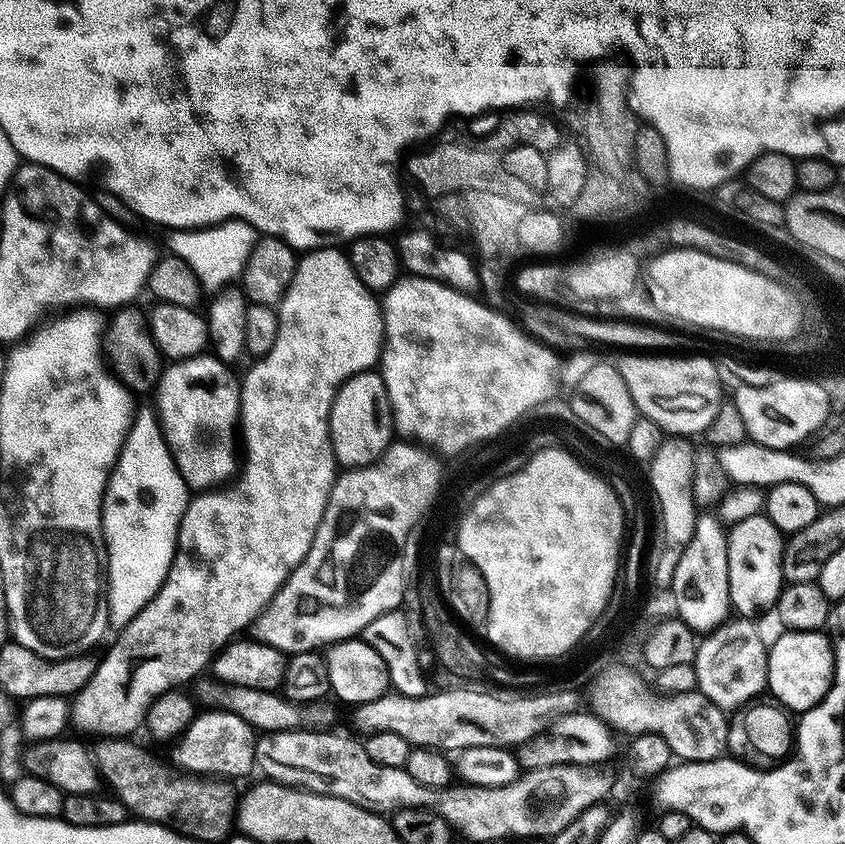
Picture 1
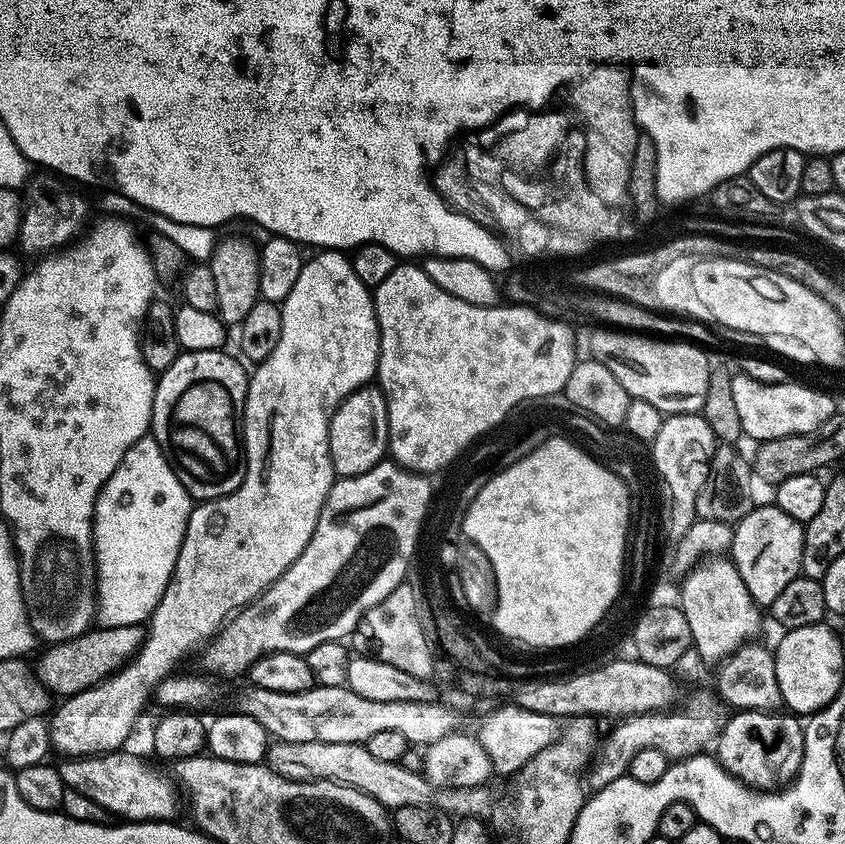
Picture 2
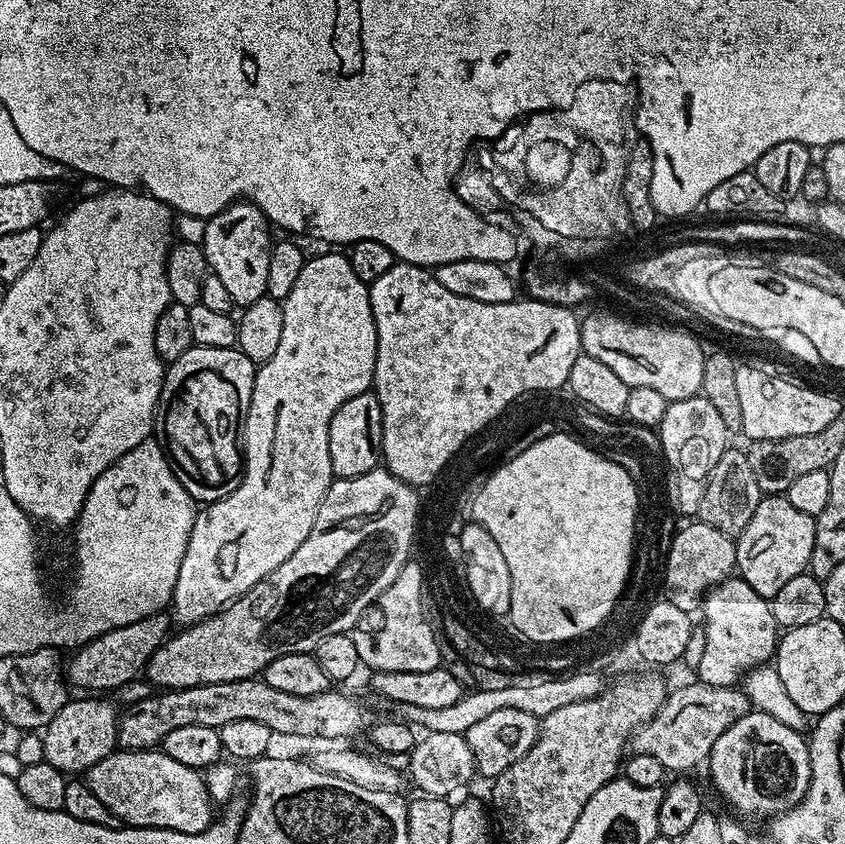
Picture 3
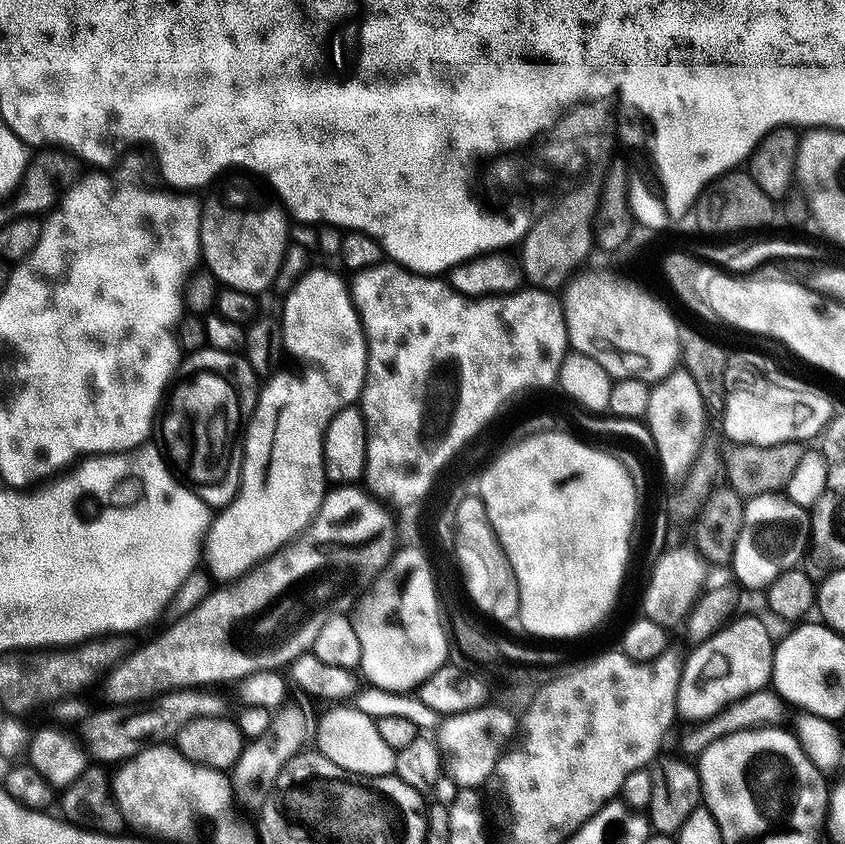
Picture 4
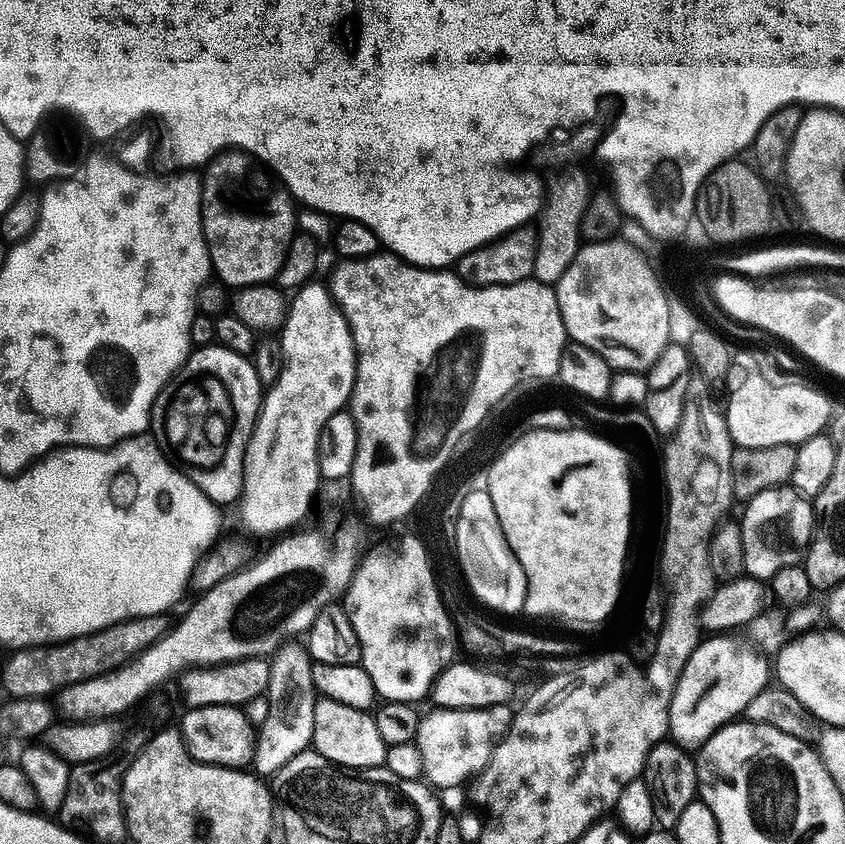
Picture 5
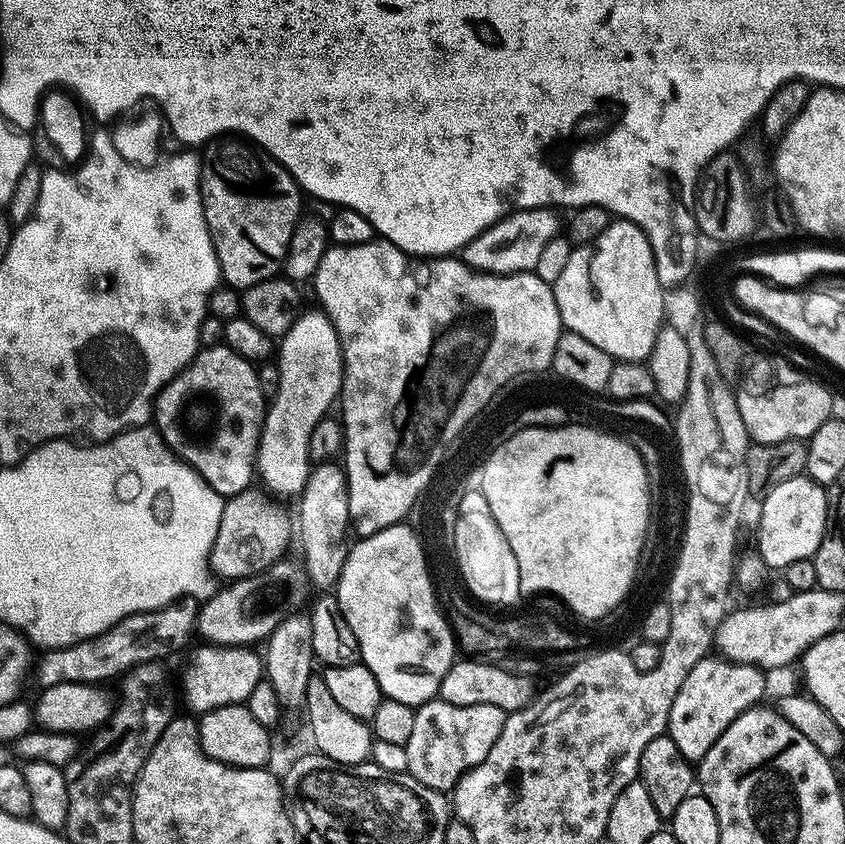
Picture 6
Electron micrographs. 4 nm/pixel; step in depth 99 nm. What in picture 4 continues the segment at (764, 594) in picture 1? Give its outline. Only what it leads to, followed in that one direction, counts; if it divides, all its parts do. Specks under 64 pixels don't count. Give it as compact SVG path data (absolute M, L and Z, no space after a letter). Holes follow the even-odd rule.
M780 492L750 496L744 501L744 521L730 569L742 587L764 590L781 574L797 567L809 548L810 516L805 508L790 502L790 498Z

